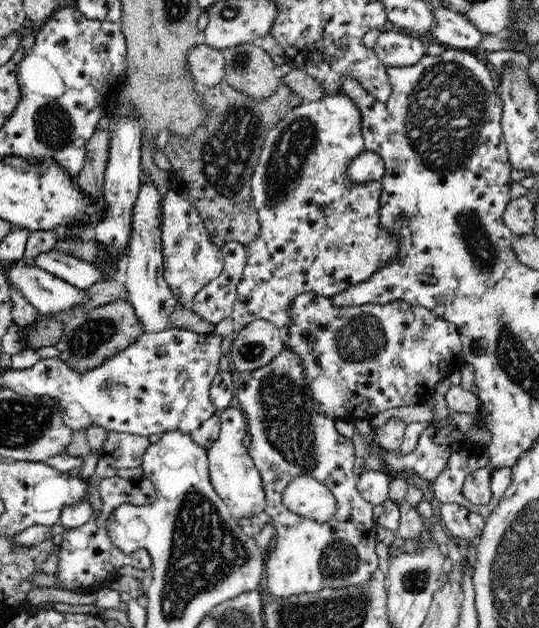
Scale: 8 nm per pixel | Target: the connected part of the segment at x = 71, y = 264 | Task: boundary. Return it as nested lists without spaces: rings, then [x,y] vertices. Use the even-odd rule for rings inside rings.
[[[53,249],[39,254],[35,258],[35,266],[80,289],[89,288],[92,284],[103,281],[102,269],[97,263],[79,260]]]

